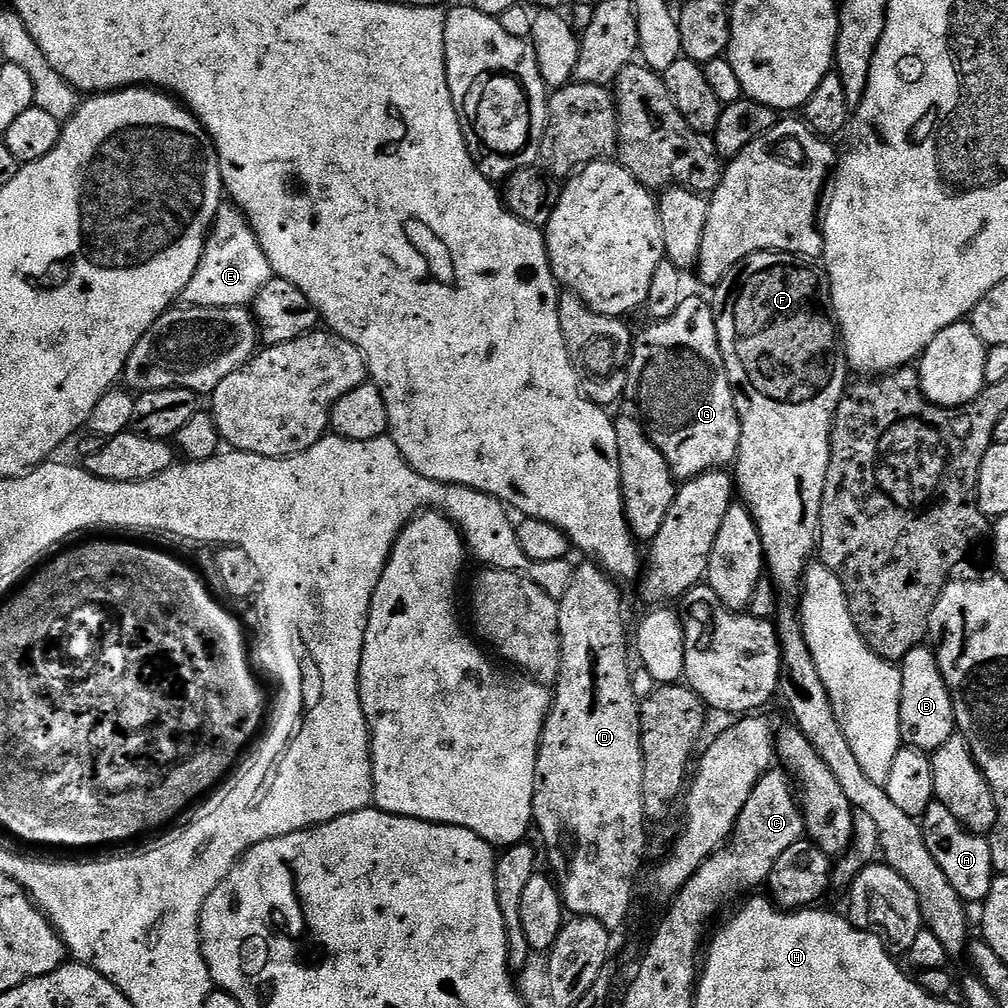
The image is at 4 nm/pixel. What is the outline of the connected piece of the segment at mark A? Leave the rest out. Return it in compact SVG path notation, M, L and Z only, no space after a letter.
M934 802L925 810L922 827L926 850L930 852L934 862L942 866L942 874L946 874L946 878L950 880L950 886L954 886L954 890L966 902L984 901L990 894L994 879L987 839L983 835L969 832L958 822L958 818L954 818L954 814L950 814L950 810L946 810L946 806L939 802Z

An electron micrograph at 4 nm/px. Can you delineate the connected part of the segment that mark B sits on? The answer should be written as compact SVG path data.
M921 646L910 650L898 664L902 674L900 695L900 739L907 747L929 754L938 750L942 742L957 735L954 706L950 690L942 678L942 670L931 647Z

